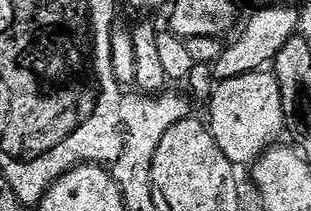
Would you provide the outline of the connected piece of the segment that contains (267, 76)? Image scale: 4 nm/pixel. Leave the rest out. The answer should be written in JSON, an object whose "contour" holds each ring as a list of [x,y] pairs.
{"contour":[[[271,71],[246,73],[222,82],[221,87],[214,90],[209,107],[211,133],[221,151],[235,167],[247,164],[250,166],[258,161],[264,151],[280,140],[279,132],[282,134],[285,129],[279,81]]]}

